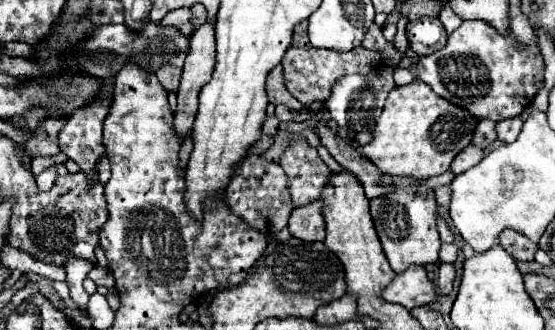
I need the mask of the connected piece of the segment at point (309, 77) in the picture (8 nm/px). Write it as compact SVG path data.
M301 22L295 26L293 42L283 58L283 72L285 72L285 86L287 90L301 102L301 104L311 104L315 100L325 102L331 94L331 86L337 78L345 74L369 74L371 70L381 66L381 54L367 50L363 46L353 48L349 52L333 52L325 48L309 48L309 38L307 38L307 22Z

